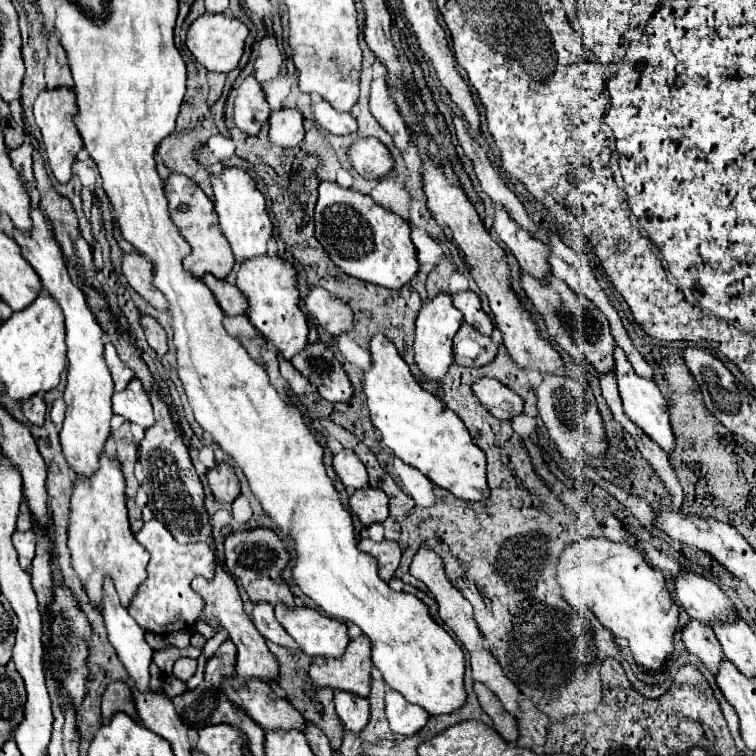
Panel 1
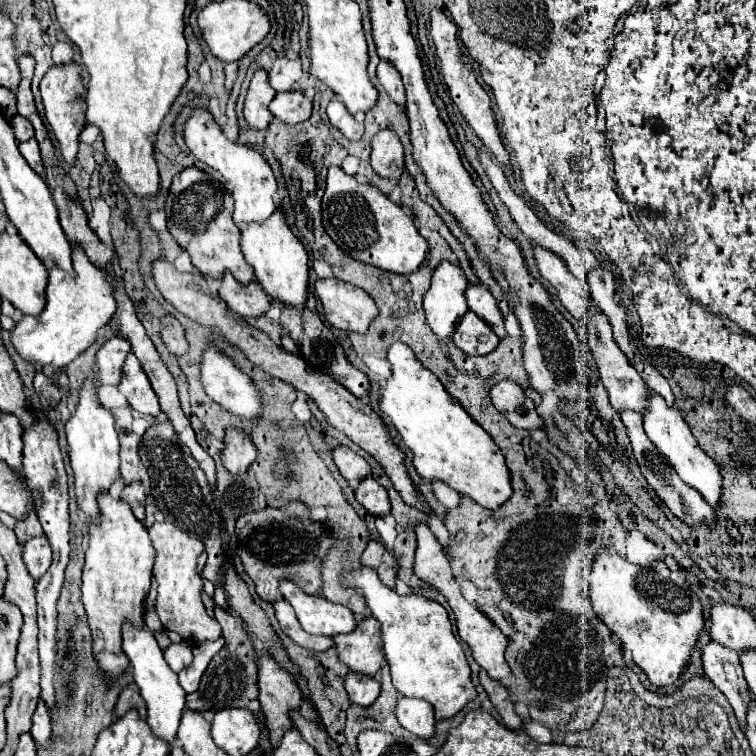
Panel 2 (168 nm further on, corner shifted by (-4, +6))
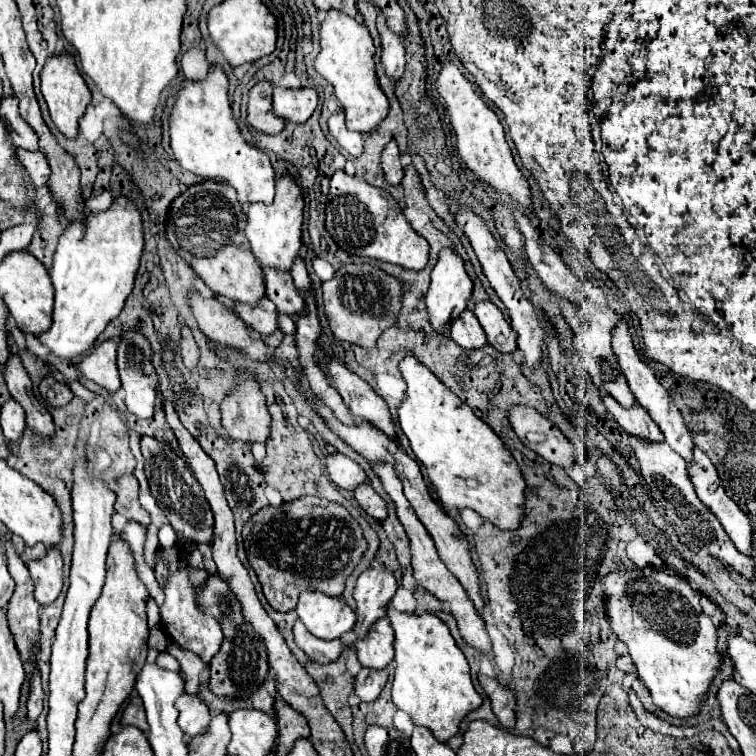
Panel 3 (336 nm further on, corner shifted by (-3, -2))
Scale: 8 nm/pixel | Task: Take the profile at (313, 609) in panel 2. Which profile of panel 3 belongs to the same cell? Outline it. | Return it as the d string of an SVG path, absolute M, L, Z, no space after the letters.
M302 592L296 612L308 632L320 640L342 638L342 634L352 630L356 622L356 614L350 606L340 598L330 598L322 592Z

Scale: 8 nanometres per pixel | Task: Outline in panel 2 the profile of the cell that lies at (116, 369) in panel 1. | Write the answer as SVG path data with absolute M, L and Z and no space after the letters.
M113 336L109 338L97 352L95 364L99 368L99 380L101 384L119 384L121 380L121 366L129 354L131 346L127 340Z

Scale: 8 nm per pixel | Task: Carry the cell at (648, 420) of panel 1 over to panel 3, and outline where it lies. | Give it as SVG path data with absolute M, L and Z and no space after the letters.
M694 448L694 458L692 462L688 462L688 476L694 484L694 490L698 494L698 498L702 500L702 504L720 520L722 528L726 530L726 534L730 536L730 540L734 542L734 546L742 552L742 554L750 554L750 546L752 546L752 528L750 528L750 522L748 522L748 516L744 516L744 512L738 508L736 502L732 502L728 496L726 496L726 490L722 486L722 480L714 468L714 464L710 462L710 458Z

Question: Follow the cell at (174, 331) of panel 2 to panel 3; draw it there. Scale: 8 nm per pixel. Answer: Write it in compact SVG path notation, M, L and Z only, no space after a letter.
M182 328L182 332L180 332L180 354L182 354L184 366L188 370L192 370L196 366L196 362L198 362L200 352L198 352L198 346L196 346L196 342L192 338L190 328Z

